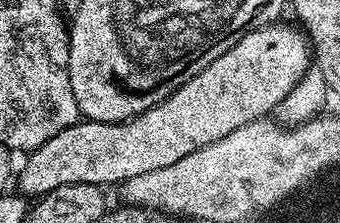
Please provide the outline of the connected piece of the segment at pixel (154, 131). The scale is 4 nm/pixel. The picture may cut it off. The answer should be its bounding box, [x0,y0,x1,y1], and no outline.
[18,22,310,197]

